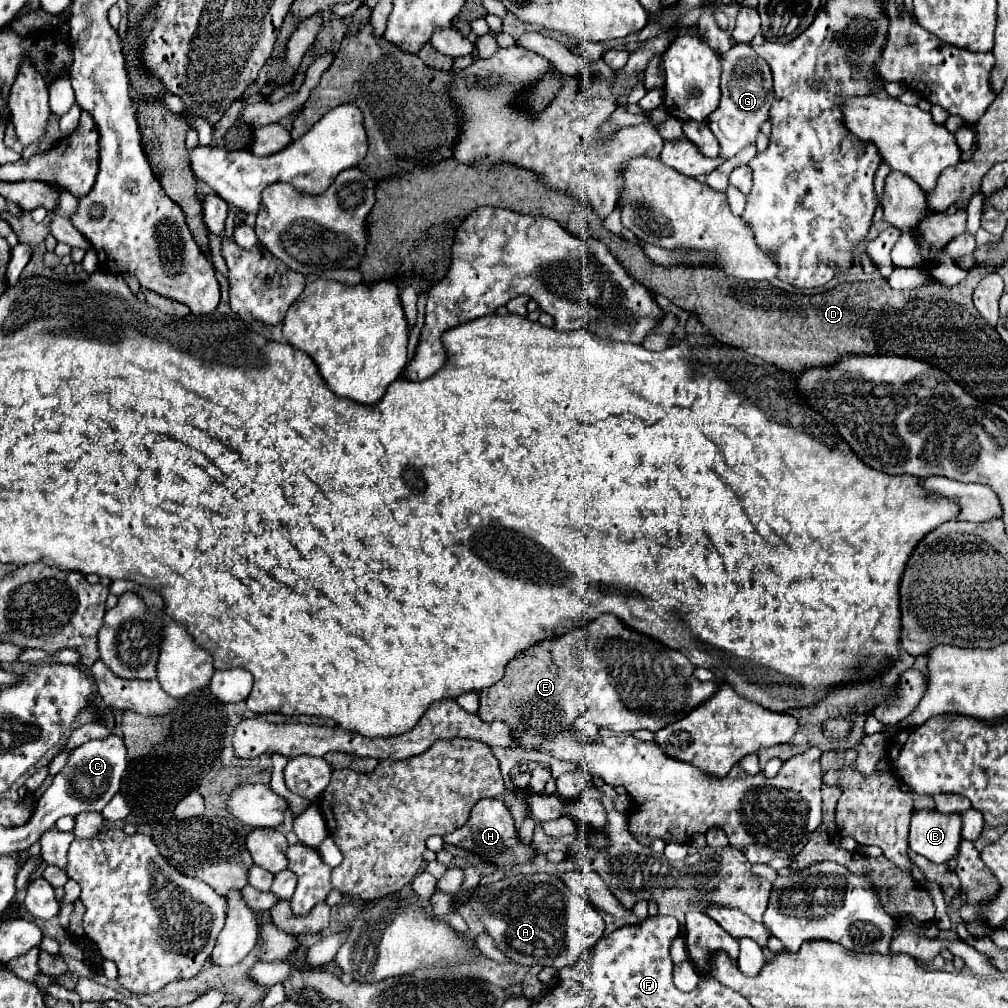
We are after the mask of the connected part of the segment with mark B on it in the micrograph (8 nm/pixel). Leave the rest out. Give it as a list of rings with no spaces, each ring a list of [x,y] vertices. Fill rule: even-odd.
[[[921,809],[913,813],[911,819],[911,833],[909,833],[909,849],[917,855],[933,863],[947,863],[951,857],[957,855],[957,843],[961,841],[961,815],[959,813],[939,813]]]

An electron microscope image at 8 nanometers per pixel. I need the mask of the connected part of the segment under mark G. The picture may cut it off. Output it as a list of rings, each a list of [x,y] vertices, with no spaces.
[[[735,43],[721,55],[721,67],[721,103],[709,115],[709,127],[721,145],[719,159],[729,161],[741,149],[755,143],[761,125],[769,119],[769,109],[773,105],[773,79],[769,65],[749,45]]]

